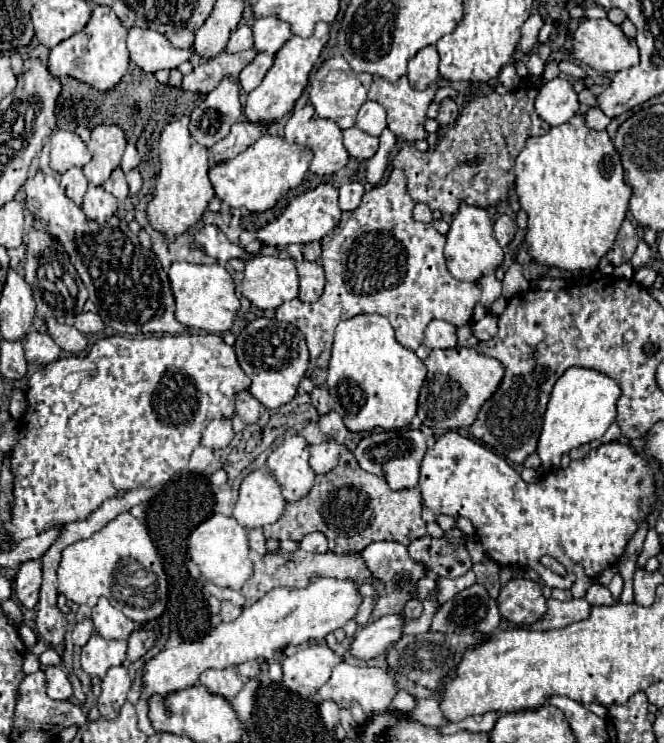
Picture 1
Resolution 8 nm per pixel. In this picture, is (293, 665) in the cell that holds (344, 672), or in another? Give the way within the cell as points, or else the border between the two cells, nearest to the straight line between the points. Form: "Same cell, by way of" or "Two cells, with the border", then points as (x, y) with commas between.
Two cells, with the border (317, 698), (316, 692), (318, 691), (318, 688), (321, 688), (324, 684), (326, 684), (326, 682), (330, 679), (332, 670), (342, 660)

